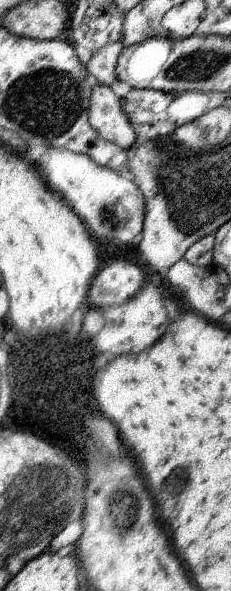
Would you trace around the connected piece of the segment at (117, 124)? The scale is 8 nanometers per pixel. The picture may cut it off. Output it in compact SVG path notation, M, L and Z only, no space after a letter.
M95 84L92 90L89 119L101 139L125 150L139 140L122 108L122 99L106 85Z

